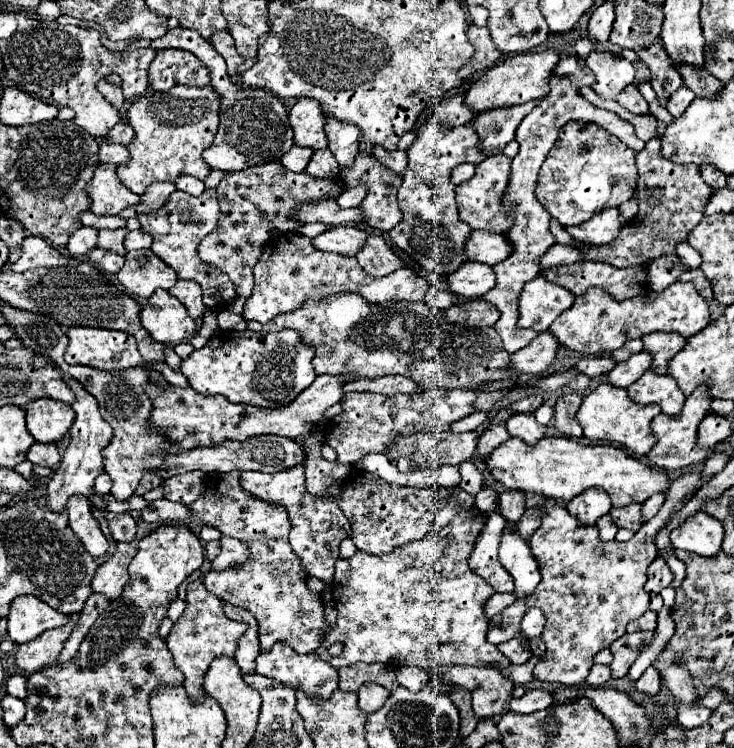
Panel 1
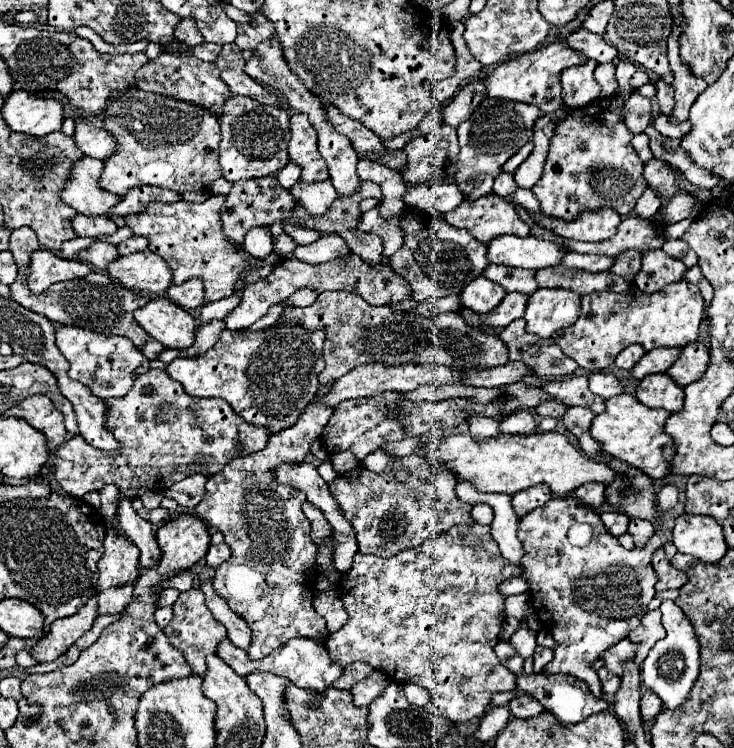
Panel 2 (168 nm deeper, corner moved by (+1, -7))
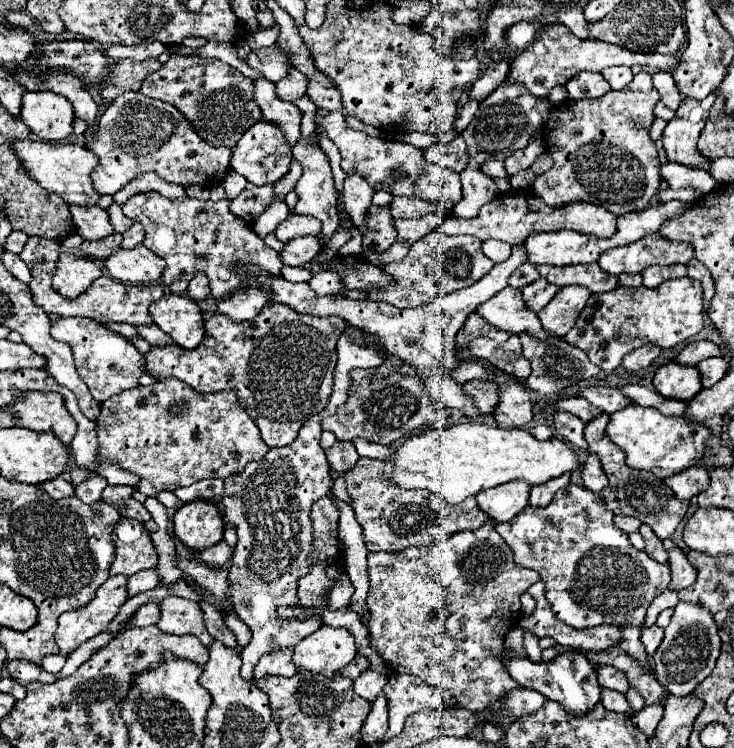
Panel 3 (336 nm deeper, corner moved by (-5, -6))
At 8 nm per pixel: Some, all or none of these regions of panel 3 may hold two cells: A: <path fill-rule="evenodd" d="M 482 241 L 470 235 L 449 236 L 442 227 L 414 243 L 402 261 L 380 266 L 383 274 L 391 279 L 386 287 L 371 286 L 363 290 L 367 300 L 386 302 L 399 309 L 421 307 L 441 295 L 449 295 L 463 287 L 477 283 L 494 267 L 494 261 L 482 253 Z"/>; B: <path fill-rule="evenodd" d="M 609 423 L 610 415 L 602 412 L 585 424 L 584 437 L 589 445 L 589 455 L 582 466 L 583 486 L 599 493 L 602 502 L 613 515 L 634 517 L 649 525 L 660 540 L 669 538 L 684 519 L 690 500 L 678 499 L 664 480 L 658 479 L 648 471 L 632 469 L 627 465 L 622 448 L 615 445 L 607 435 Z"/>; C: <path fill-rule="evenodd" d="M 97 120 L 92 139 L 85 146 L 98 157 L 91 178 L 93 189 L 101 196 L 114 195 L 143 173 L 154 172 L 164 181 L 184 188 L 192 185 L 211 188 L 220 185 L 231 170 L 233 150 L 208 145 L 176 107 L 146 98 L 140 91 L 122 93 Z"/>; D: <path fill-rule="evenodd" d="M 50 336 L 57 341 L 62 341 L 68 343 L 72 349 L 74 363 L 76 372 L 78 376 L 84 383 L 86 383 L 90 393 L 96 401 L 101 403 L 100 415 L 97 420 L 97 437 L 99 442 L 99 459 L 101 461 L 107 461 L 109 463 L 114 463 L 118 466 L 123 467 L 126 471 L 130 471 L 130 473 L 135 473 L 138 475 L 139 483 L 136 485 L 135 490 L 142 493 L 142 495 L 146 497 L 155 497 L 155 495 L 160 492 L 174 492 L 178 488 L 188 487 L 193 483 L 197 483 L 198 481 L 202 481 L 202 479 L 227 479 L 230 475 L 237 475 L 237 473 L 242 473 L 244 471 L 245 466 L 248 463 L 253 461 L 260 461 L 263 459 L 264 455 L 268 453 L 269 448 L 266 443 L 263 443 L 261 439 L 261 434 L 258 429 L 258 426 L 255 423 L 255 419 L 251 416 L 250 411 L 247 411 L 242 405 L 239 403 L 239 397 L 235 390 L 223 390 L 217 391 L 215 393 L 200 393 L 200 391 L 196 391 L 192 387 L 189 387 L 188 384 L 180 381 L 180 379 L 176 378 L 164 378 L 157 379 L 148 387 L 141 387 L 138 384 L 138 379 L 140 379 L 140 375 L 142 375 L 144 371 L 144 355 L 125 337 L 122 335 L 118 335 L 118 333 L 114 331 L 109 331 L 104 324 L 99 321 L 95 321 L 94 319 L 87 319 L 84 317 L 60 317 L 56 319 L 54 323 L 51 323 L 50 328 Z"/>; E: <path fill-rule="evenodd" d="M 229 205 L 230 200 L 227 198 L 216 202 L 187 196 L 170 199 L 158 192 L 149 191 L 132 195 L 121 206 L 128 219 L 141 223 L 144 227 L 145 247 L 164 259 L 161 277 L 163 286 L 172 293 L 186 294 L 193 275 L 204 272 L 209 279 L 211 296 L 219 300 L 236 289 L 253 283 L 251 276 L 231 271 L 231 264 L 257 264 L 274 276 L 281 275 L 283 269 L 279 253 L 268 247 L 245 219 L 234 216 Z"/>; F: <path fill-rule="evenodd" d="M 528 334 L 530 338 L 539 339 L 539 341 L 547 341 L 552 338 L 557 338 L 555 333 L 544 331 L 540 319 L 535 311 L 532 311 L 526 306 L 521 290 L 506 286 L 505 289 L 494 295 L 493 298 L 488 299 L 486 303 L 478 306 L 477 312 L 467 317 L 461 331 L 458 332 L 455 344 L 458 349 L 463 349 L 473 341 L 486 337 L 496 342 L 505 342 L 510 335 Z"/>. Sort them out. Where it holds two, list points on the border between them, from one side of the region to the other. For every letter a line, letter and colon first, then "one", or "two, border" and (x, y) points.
A: one
B: two, border (589, 454), (594, 453), (598, 457), (607, 477), (607, 484), (599, 493)
C: one
D: two, border (139, 386), (112, 394), (101, 404)
E: one
F: two, border (477, 311), (483, 318), (510, 334)

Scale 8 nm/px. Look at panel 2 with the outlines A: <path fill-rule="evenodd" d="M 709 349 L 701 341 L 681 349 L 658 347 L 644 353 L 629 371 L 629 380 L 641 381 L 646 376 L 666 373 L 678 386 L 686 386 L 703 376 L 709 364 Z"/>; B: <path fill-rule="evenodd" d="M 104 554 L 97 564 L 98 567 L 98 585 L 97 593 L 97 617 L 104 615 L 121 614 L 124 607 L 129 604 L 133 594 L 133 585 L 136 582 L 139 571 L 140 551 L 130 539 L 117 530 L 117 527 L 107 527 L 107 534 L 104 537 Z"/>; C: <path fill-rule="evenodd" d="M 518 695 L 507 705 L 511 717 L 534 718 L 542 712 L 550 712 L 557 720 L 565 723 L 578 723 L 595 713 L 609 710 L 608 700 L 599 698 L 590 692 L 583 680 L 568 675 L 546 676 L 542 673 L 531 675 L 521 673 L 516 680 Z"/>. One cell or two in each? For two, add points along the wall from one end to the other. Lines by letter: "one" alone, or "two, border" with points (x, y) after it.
A: two, border (680, 349), (673, 361), (666, 372)
B: two, border (132, 585), (109, 587), (104, 591), (97, 592)
C: two, border (518, 692), (522, 691), (532, 695), (545, 710)

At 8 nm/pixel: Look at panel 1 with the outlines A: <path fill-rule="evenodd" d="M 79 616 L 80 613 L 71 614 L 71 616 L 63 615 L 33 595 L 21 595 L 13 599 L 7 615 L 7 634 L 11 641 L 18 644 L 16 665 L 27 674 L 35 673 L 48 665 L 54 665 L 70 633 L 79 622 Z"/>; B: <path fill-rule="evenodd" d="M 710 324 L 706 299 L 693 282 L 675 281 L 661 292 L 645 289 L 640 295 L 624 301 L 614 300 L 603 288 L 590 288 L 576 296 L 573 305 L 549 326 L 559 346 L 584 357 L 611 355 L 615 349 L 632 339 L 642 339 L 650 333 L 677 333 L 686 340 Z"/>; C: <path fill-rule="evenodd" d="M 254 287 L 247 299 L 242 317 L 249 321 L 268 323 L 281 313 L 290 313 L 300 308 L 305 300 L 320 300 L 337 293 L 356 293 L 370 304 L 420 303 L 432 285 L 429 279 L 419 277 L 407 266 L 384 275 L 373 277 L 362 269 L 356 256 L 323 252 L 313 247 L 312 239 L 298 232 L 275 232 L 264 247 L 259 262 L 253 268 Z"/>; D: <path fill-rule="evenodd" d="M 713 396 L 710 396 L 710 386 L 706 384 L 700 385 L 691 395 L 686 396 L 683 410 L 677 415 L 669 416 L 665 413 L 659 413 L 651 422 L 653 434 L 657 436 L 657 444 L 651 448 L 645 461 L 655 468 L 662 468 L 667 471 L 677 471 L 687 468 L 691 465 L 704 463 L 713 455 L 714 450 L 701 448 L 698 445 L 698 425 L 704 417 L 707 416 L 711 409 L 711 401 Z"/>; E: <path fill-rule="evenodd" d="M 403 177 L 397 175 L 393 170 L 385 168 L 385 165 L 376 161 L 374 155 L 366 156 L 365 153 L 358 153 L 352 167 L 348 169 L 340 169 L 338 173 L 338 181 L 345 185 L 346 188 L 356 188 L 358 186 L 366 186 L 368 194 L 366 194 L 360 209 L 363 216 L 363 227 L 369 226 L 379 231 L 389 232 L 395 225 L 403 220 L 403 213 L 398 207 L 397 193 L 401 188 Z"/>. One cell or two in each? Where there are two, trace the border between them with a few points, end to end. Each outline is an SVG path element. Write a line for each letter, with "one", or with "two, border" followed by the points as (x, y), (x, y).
A: two, border (69, 616), (65, 624), (48, 628), (31, 640), (18, 645)
B: one
C: one
D: one
E: one

